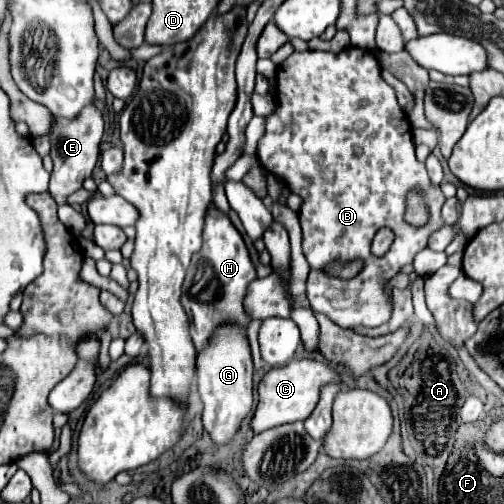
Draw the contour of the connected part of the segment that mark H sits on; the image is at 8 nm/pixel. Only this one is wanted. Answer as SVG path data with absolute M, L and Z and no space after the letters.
M217 207L207 209L205 215L207 217L203 225L203 245L197 253L193 253L191 265L187 269L187 275L181 287L183 291L181 305L187 311L189 331L191 331L191 339L197 351L203 349L203 345L215 331L215 327L225 321L239 323L245 329L245 325L251 319L245 315L243 297L245 297L247 285L257 277L251 257L247 253L247 247L243 243L243 237L233 227L229 217Z

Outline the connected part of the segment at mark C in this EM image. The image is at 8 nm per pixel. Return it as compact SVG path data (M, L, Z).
M293 359L293 361L289 361L289 365L269 369L257 385L259 403L249 421L253 433L261 433L261 431L267 431L269 427L307 419L319 401L321 385L337 383L337 381L339 381L337 371L329 363L321 363L315 359Z

